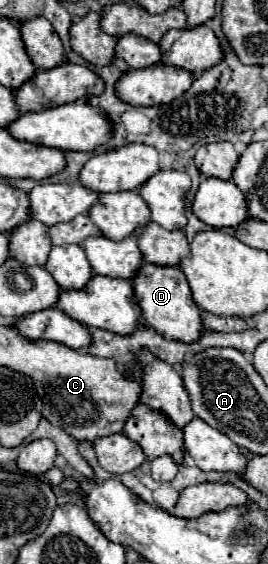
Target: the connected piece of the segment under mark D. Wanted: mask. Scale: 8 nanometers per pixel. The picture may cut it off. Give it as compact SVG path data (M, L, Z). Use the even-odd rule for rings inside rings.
M145 263L141 267L141 273L133 279L135 297L143 309L143 319L165 339L181 341L181 343L197 343L203 335L203 319L201 311L193 301L189 283L185 273L179 267L157 267Z

